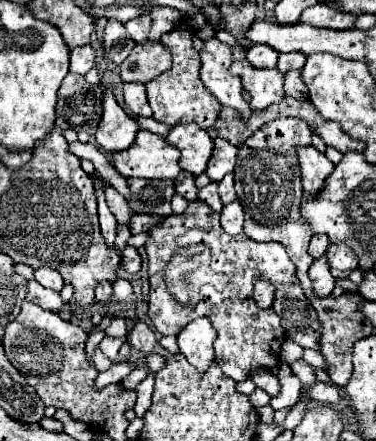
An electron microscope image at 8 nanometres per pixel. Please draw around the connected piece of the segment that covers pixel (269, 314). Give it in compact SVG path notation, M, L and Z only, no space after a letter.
M194 201L182 215L170 215L160 225L148 231L152 237L146 243L148 253L148 273L150 273L150 301L148 315L154 327L162 335L178 335L194 317L208 317L218 331L214 351L216 361L234 381L248 381L250 373L256 369L274 369L280 363L280 349L286 341L284 329L276 311L260 309L254 301L254 281L268 279L272 285L294 285L296 283L296 267L286 255L282 243L258 243L250 239L246 233L236 237L228 235L220 227L220 215L210 211L206 203Z

